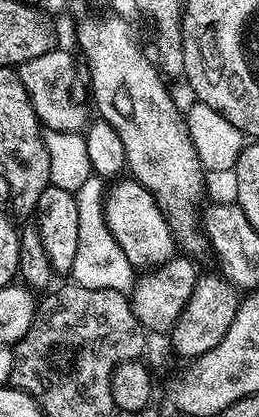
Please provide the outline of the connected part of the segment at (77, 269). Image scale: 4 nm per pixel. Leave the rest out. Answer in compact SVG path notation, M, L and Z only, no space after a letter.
M92 174L88 181L74 193L76 210L80 212L80 245L76 249L76 262L72 264L70 275L73 282L84 289L112 289L113 291L133 292L136 282L136 269L124 257L120 241L112 237L106 220L107 184L99 175Z

